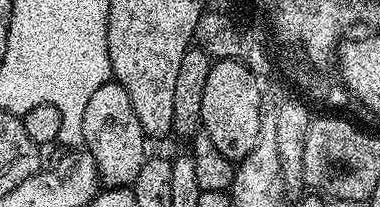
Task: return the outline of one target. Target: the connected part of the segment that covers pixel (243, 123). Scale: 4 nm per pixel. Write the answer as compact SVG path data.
M218 59L211 73L207 73L207 86L203 88L203 113L201 127L204 134L215 141L215 149L230 161L240 161L251 153L258 140L259 125L263 114L261 87L258 76L248 71L234 59Z

